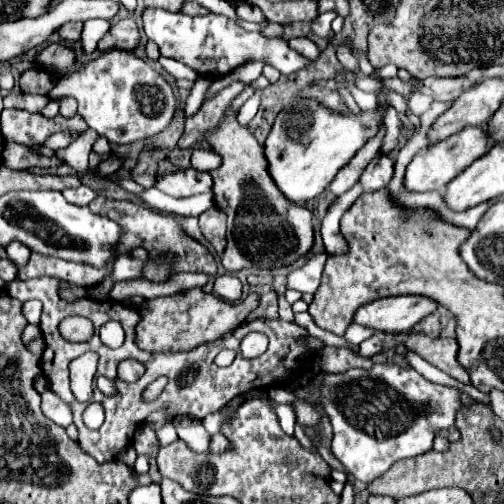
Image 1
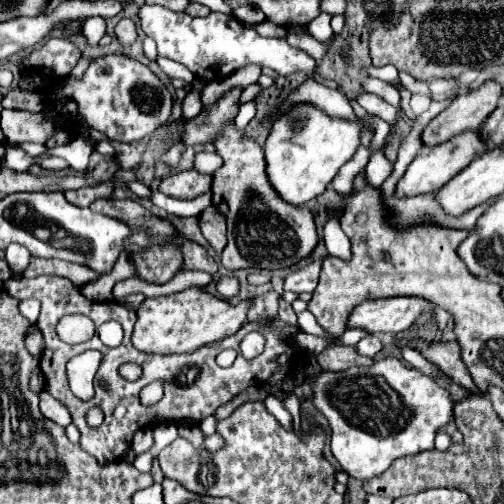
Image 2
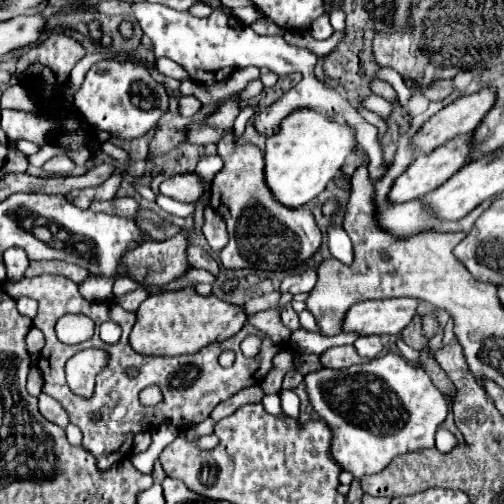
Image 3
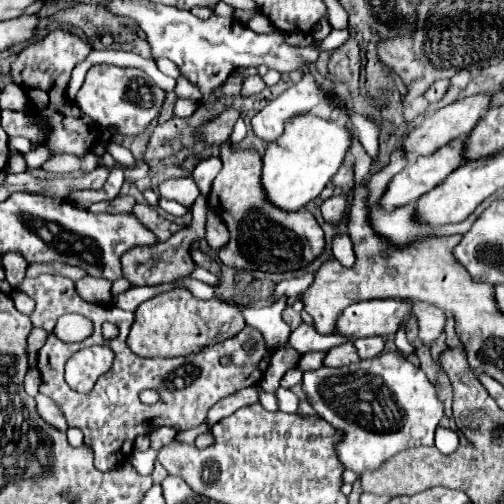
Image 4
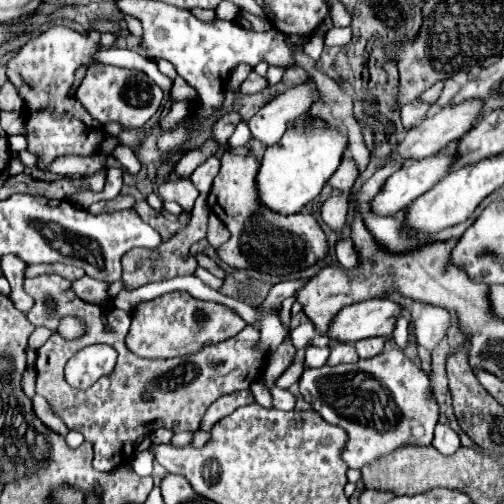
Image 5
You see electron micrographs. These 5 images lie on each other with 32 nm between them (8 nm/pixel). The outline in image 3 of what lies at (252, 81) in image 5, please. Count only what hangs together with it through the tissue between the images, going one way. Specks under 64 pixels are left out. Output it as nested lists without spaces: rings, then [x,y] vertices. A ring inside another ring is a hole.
[[[254,80],[254,82],[250,82],[250,84],[240,92],[240,98],[242,98],[242,100],[250,100],[250,98],[258,96],[262,90],[264,90],[262,82],[260,82],[260,80]]]

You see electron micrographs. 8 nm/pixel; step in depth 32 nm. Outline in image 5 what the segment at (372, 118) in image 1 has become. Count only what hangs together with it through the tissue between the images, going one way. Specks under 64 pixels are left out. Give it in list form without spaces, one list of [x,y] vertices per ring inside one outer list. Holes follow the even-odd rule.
[[[312,116],[308,120],[300,118],[296,122],[290,122],[280,142],[268,146],[262,158],[262,168],[258,172],[260,202],[266,208],[280,212],[284,216],[300,212],[308,202],[312,202],[322,192],[324,184],[340,166],[346,148],[346,134],[334,124],[328,124]]]

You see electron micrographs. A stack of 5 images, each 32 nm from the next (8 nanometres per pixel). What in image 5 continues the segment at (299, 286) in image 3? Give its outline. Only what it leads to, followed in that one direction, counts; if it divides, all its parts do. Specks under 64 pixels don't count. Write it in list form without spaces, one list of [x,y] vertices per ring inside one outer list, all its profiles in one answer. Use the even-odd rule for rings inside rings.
[[[286,280],[286,282],[276,284],[276,286],[270,290],[268,298],[264,300],[264,304],[262,304],[260,308],[274,308],[274,306],[280,304],[284,298],[296,296],[298,288],[304,288],[304,284],[306,284],[306,280]]]

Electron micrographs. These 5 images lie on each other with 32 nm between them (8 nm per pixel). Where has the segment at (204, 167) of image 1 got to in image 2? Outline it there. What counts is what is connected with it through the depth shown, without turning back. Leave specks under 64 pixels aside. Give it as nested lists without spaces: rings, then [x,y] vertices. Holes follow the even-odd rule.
[[[198,152],[194,156],[194,168],[202,174],[212,174],[222,166],[222,160],[216,152]]]

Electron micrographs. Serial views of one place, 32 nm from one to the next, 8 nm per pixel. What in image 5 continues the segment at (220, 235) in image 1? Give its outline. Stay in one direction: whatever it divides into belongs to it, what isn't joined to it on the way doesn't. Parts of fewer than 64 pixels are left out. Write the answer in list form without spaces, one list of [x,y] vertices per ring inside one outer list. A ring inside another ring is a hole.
[[[212,212],[208,216],[208,236],[206,236],[206,240],[210,242],[212,248],[218,248],[220,244],[224,244],[228,240],[228,230],[224,228],[224,222]]]

